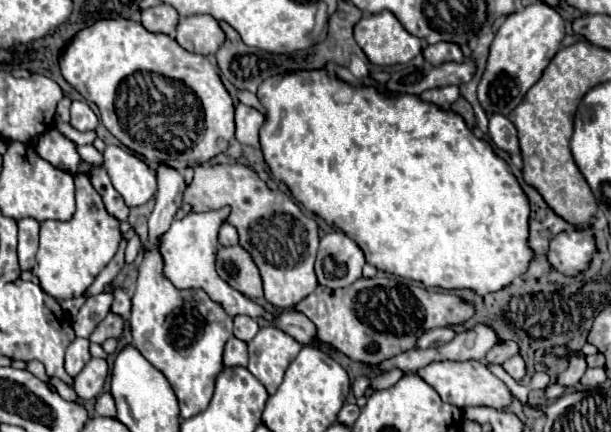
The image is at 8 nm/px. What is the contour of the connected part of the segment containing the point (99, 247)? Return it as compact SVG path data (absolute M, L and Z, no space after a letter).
M78 173L78 175L74 175L74 181L76 181L76 213L70 221L44 221L40 225L40 249L38 249L36 267L34 267L34 275L38 277L40 287L58 301L80 297L94 283L96 275L116 255L118 243L122 239L122 233L118 229L118 225L120 225L118 219L112 219L112 215L108 215L108 211L104 211L104 203L100 199L100 195L96 195L96 191L92 191L92 183L88 183L88 175Z

